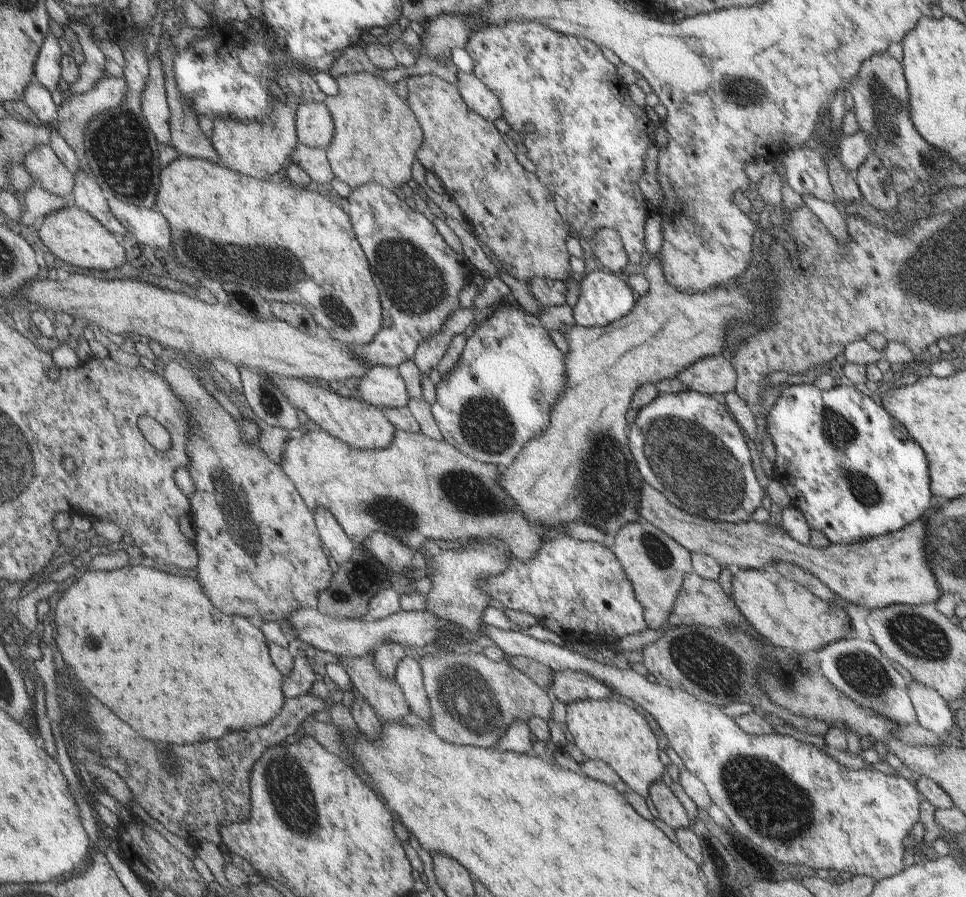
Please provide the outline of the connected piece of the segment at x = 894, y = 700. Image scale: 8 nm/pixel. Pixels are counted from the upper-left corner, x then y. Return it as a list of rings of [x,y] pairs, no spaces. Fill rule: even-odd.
[[[851,636],[829,643],[827,647],[815,651],[815,656],[822,675],[858,705],[886,716],[897,725],[915,724],[916,716],[908,695],[907,680],[893,668],[892,661],[875,643]]]

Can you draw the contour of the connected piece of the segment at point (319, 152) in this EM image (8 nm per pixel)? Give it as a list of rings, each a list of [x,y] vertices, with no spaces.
[[[300,142],[290,160],[301,166],[314,183],[318,182],[324,187],[328,187],[336,177],[325,149],[316,149]]]

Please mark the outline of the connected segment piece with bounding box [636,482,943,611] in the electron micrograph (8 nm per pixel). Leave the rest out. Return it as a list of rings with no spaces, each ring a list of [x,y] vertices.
[[[642,482],[636,509],[644,521],[672,537],[690,553],[710,556],[721,567],[735,564],[742,569],[769,570],[775,561],[792,562],[822,581],[837,601],[851,602],[869,611],[888,605],[932,604],[943,594],[926,559],[927,519],[914,520],[899,531],[857,544],[829,543],[822,550],[809,544],[799,544],[780,526],[771,526],[766,522],[757,523],[749,519],[733,524],[690,515],[645,482]]]

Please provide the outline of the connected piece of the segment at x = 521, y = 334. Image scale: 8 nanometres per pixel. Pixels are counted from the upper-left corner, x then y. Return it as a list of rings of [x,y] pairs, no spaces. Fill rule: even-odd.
[[[503,298],[500,299],[501,305],[495,307],[492,310],[491,316],[487,314],[487,318],[478,324],[478,328],[473,332],[473,334],[471,334],[471,336],[469,336],[469,338],[466,338],[462,353],[458,358],[458,361],[434,386],[435,402],[430,405],[430,411],[432,412],[432,417],[434,418],[435,424],[437,425],[437,428],[439,429],[439,432],[441,433],[441,436],[443,440],[445,440],[445,442],[460,450],[462,453],[465,453],[468,457],[472,457],[472,460],[480,461],[481,463],[485,464],[494,464],[496,466],[503,465],[509,467],[511,465],[511,462],[513,462],[513,460],[520,454],[521,450],[526,446],[526,443],[528,441],[531,441],[532,439],[537,439],[550,426],[550,412],[553,412],[554,403],[560,398],[562,391],[566,388],[566,356],[563,356],[563,354],[561,354],[561,352],[559,352],[559,350],[555,348],[555,344],[553,344],[553,342],[551,342],[551,338],[549,338],[549,331],[541,326],[541,322],[537,319],[535,315],[529,314],[524,311],[516,302],[516,300],[515,303],[504,303],[502,302],[502,299]]]

